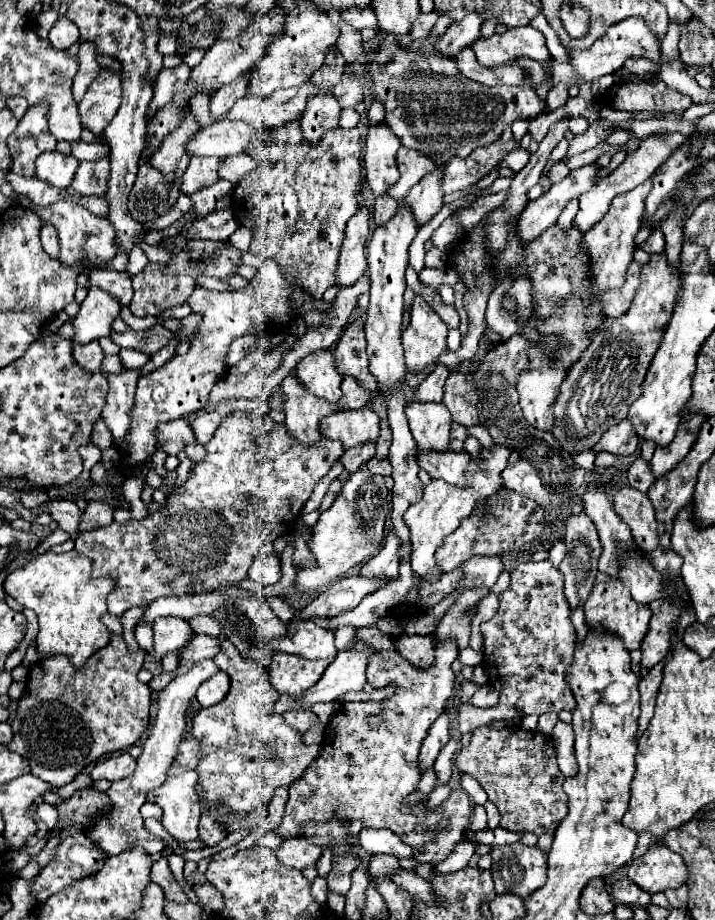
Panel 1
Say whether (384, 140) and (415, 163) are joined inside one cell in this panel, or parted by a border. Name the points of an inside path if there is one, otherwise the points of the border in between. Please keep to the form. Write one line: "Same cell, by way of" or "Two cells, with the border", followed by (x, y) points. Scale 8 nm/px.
Two cells, with the border (387, 194), (387, 190), (400, 178), (400, 172), (398, 171), (396, 163), (396, 155), (398, 149), (400, 149), (400, 147), (402, 146)

